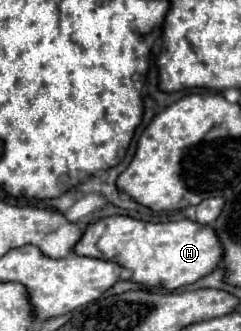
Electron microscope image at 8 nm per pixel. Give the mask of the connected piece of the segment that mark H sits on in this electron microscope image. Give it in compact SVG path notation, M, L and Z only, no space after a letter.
M130 216L100 218L84 230L72 252L114 262L132 272L130 282L148 288L162 286L166 290L194 284L220 266L220 240L216 240L216 232L212 232L210 226L202 226L186 218L160 224L140 222Z

